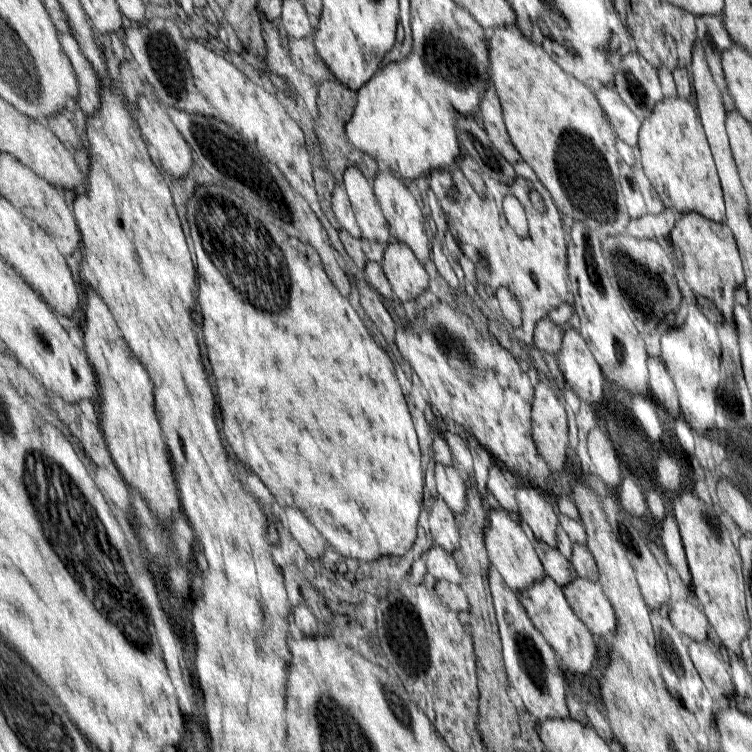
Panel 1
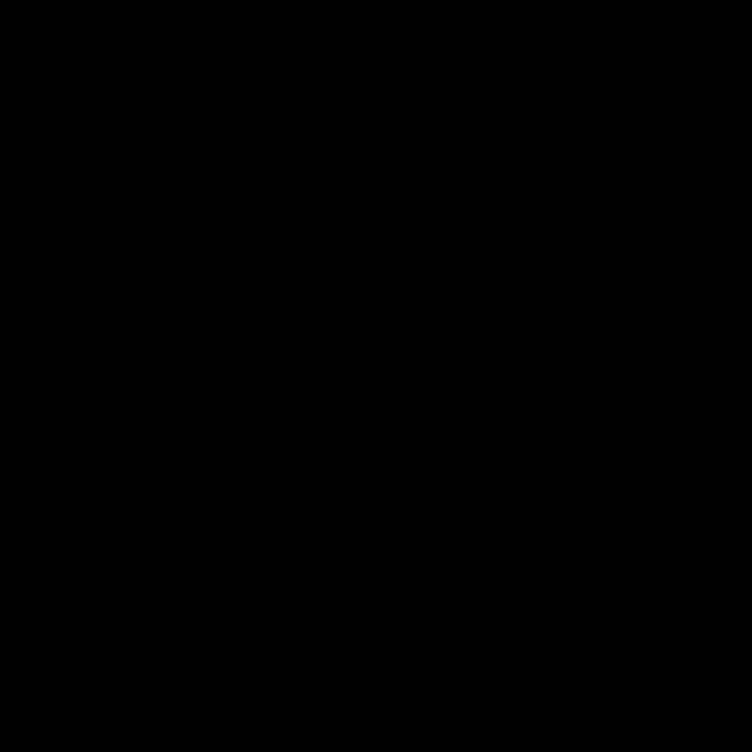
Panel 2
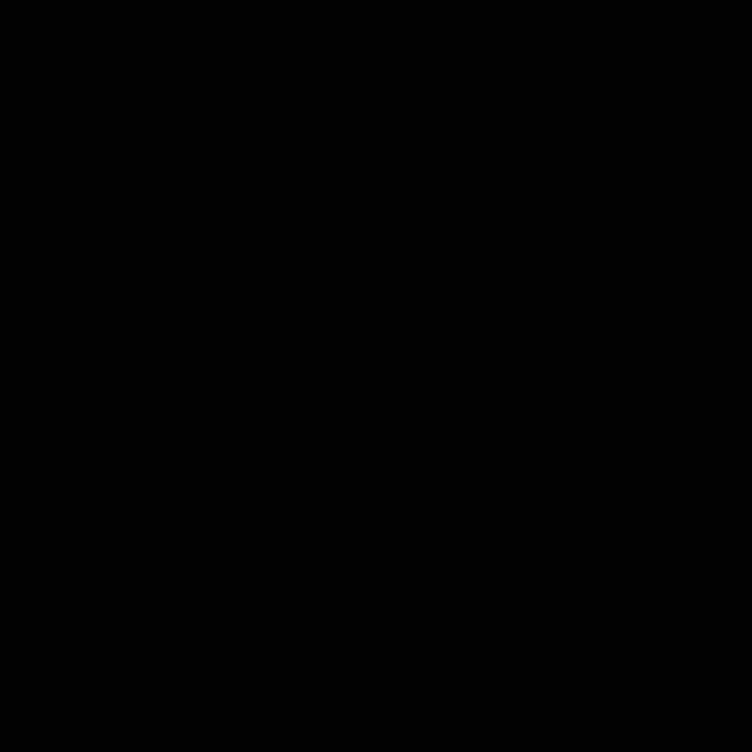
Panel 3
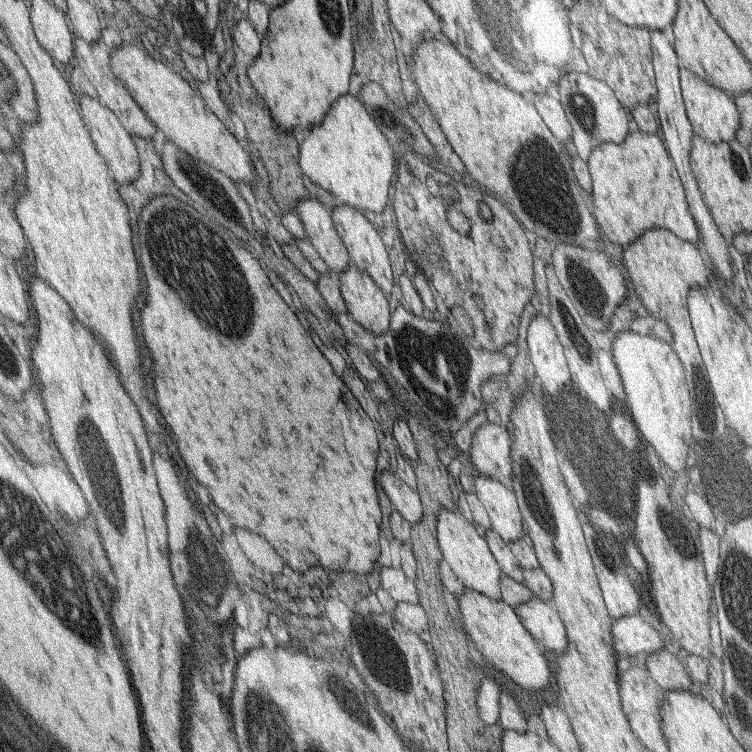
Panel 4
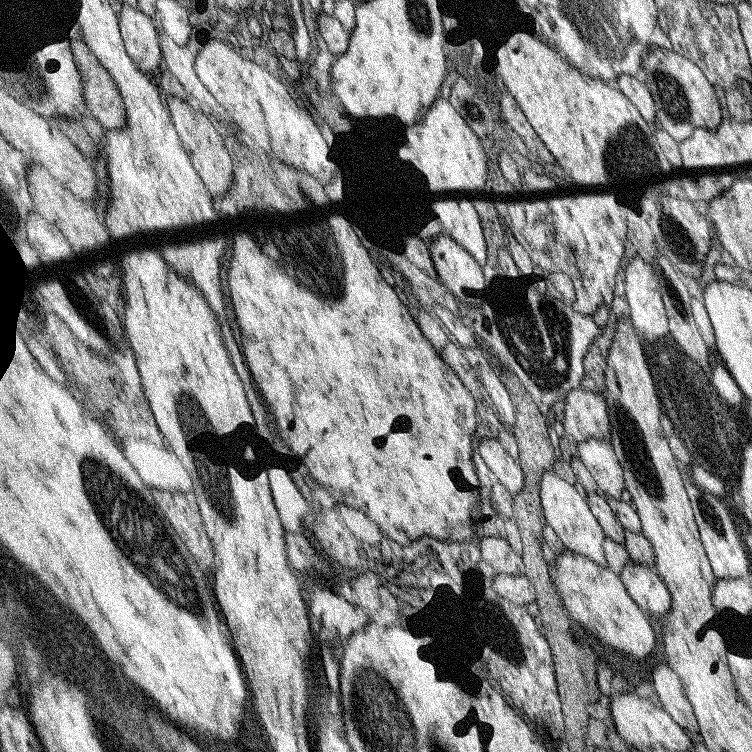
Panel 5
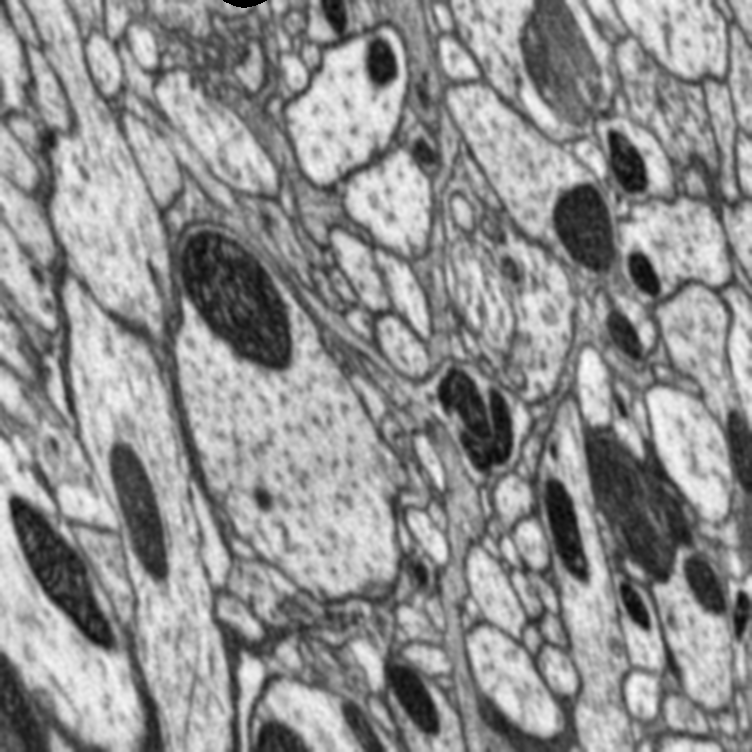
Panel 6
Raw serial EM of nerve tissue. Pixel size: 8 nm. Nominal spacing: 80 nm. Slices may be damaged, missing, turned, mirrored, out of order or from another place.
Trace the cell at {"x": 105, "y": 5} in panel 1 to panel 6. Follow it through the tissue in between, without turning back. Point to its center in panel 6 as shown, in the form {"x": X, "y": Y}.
{"x": 104, "y": 57}

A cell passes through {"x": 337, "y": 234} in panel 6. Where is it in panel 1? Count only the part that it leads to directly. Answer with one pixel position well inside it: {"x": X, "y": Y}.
{"x": 373, "y": 220}

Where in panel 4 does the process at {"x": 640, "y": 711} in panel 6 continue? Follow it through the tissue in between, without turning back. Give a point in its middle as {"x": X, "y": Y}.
{"x": 632, "y": 637}

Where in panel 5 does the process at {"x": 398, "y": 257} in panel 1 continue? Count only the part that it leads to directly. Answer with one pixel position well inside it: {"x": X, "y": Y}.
{"x": 457, "y": 269}

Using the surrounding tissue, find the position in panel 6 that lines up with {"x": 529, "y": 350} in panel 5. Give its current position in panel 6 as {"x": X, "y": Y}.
{"x": 464, "y": 420}

